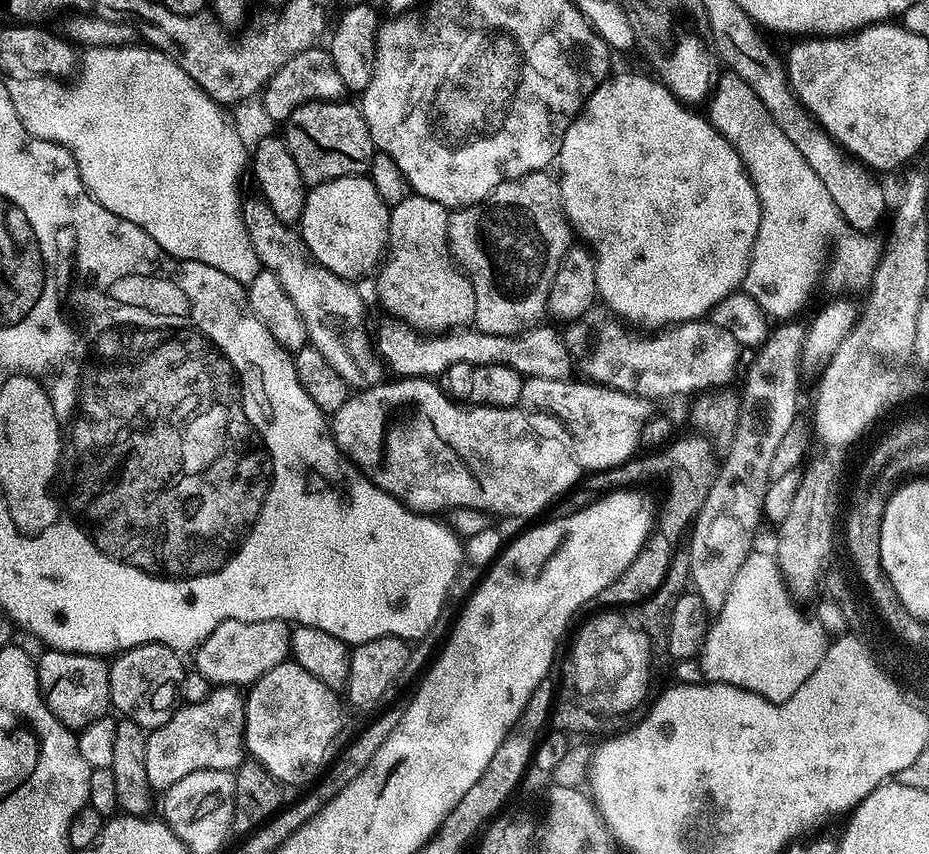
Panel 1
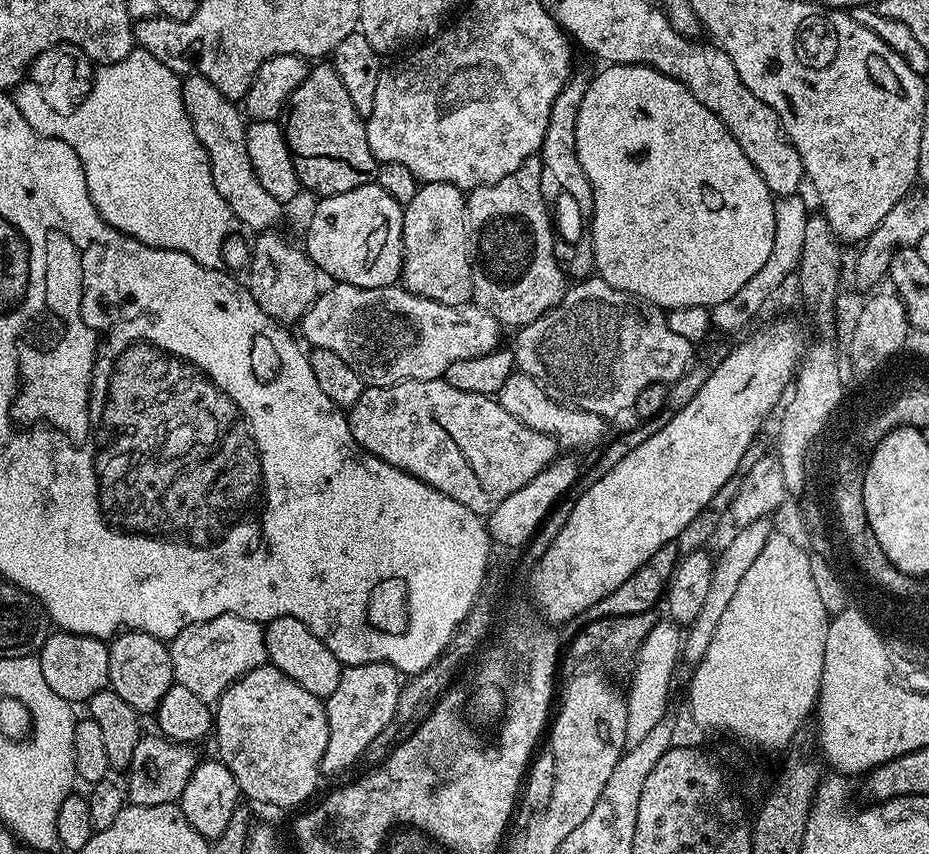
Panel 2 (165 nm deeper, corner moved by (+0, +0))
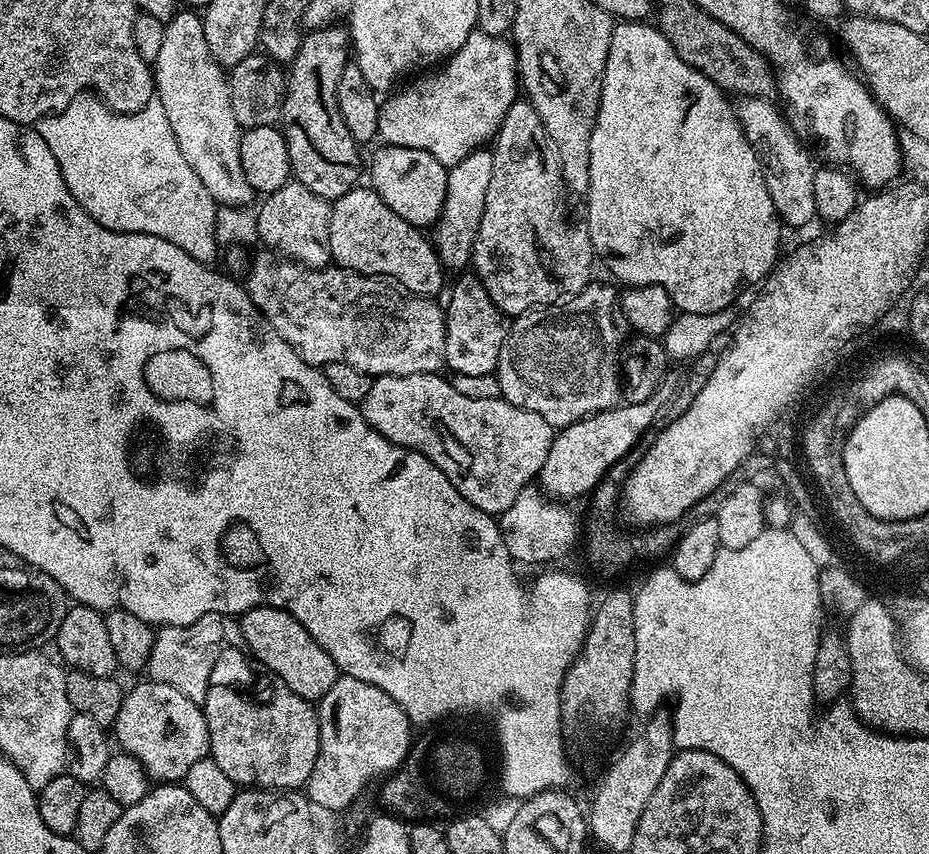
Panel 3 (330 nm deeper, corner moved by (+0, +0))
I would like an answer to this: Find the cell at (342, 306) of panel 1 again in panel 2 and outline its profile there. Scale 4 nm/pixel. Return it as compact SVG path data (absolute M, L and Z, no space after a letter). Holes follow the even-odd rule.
M189 75L183 81L182 87L184 105L188 115L192 117L194 134L208 151L208 165L214 178L214 186L230 206L233 217L239 223L241 220L246 227L253 228L253 233L256 234L275 229L275 224L280 220L282 206L278 198L262 190L262 182L258 182L258 174L254 174L254 166L250 166L250 154L246 154L244 141L246 120L241 109L234 106L233 101L227 100L213 84L206 82L206 78L201 76ZM211 112L228 112L228 116L222 117L221 120L207 120L204 116L210 115Z

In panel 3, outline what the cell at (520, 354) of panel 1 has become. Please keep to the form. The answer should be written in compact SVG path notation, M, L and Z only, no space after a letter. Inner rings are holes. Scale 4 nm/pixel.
M260 250L256 257L251 257L246 271L247 278L246 291L254 306L307 364L323 366L330 362L347 362L373 378L439 373L445 367L445 309L441 305L439 308L435 299L413 296L383 279L349 272L339 266L306 268L295 260L281 258L271 250Z

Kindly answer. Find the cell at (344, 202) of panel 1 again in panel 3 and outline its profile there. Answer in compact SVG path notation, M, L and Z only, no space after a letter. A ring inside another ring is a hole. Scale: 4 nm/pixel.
M354 187L332 204L328 241L332 259L339 267L346 268L349 272L360 272L363 276L387 278L402 286L403 291L410 292L413 296L436 298L444 288L446 269L436 255L433 241L429 237L427 240L424 236L427 235L421 229L398 218L398 214L394 214L394 210L390 210L390 206L386 206L386 202L382 202L382 198L378 198L378 194L372 191L371 187Z

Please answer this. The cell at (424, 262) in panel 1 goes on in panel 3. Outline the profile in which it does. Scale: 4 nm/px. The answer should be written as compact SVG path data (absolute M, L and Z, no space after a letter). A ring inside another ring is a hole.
M488 150L466 154L462 162L448 168L446 202L442 206L439 220L434 225L434 233L436 232L434 247L445 269L469 267L474 238L478 234L478 226L482 222L482 210L486 206L486 190L490 186L490 174L494 174L494 162L492 153Z

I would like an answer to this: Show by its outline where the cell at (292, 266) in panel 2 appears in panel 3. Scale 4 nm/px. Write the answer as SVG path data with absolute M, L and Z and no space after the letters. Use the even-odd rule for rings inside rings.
M295 178L289 179L278 190L263 197L264 205L258 209L257 226L259 243L281 257L295 260L306 268L327 268L333 263L328 235L332 204L324 200L314 190L306 190Z

